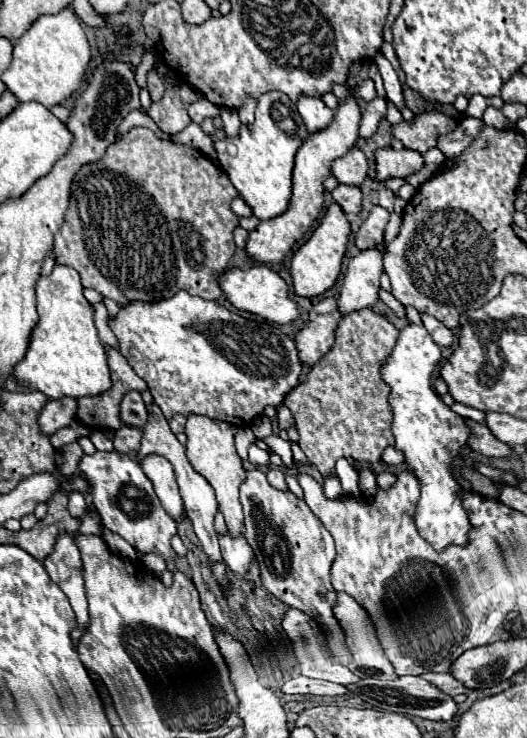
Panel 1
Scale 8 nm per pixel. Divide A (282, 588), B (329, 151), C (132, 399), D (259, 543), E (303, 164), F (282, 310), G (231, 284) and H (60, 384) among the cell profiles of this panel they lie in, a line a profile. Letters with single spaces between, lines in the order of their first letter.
A D
B E
C
F G
H

